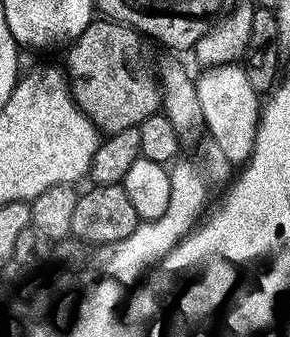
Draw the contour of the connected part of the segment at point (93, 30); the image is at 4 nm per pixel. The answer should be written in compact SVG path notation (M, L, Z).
M94 19L77 40L68 46L69 54L65 57L64 72L69 78L69 90L75 103L91 119L91 123L102 134L108 135L135 128L162 108L161 83L158 70L149 62L145 54L142 34L130 25L108 19Z

